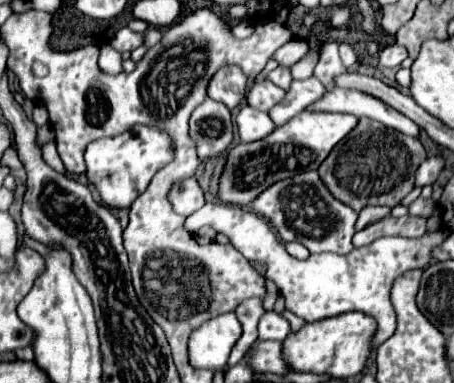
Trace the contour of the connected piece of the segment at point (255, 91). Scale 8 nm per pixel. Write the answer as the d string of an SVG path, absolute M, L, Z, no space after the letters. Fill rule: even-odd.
M263 80L263 82L251 84L251 88L247 92L247 104L257 108L257 110L269 112L275 104L279 104L283 100L283 96L285 96L283 88L275 86L269 80Z

